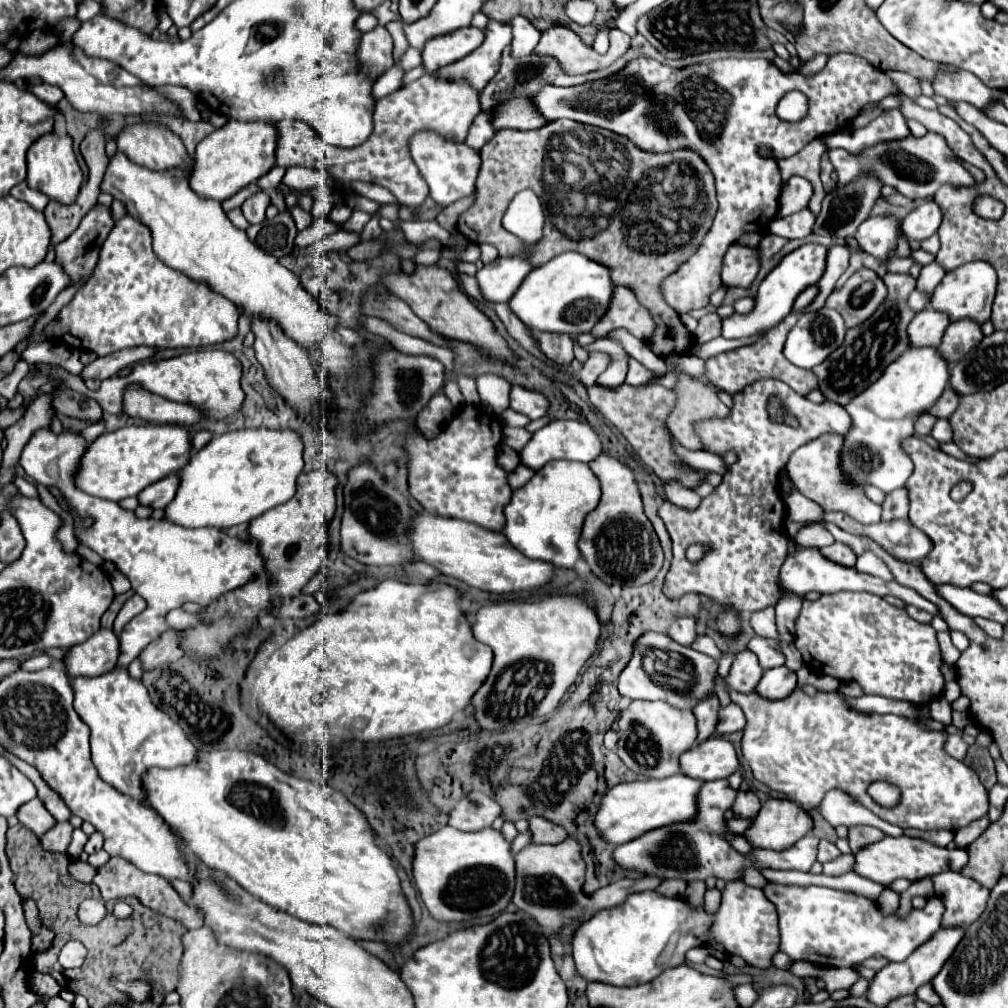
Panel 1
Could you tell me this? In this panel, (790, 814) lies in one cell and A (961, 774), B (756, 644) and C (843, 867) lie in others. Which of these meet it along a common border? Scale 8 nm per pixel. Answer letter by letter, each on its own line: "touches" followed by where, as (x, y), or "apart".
A: touches (796, 803)
B: apart
C: apart

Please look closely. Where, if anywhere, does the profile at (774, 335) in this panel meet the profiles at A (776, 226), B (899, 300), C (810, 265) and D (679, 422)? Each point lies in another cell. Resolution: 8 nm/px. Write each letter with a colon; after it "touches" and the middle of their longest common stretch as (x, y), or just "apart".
A: apart
B: touches (816, 377)
C: touches (777, 323)
D: touches (705, 385)

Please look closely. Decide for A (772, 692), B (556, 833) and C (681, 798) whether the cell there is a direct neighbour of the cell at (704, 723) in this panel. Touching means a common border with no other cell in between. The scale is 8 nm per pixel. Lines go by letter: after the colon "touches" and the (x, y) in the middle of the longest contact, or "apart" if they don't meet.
A: apart
B: apart
C: apart

